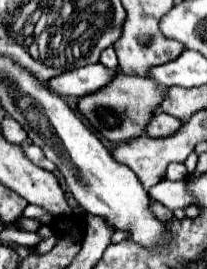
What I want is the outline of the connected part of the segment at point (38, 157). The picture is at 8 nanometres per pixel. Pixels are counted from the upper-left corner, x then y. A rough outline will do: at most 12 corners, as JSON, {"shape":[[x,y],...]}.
{"shape":[[24,145],[24,151],[42,169],[56,169],[40,147]]}

